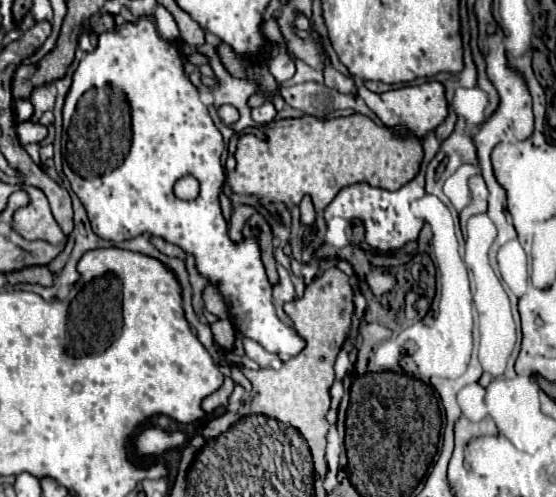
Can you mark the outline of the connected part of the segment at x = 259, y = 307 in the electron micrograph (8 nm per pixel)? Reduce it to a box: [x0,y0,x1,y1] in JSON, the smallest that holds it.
[62,16,305,356]

